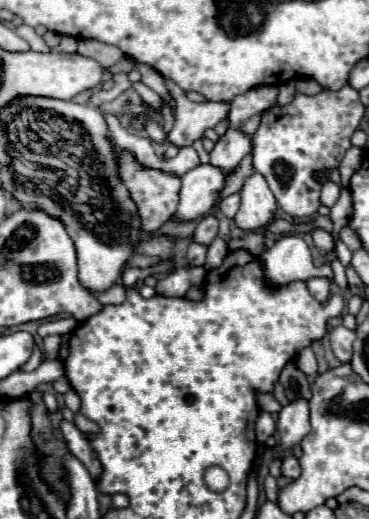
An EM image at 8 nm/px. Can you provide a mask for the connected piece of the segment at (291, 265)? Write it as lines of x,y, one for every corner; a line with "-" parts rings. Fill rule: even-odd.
285,236
285,240
277,240
269,250
265,250
261,262
269,284
289,284
295,280
323,277
323,274
328,274
326,278
333,281
334,275
329,263
336,257
334,250
326,256
324,265
315,268
305,240
299,236

